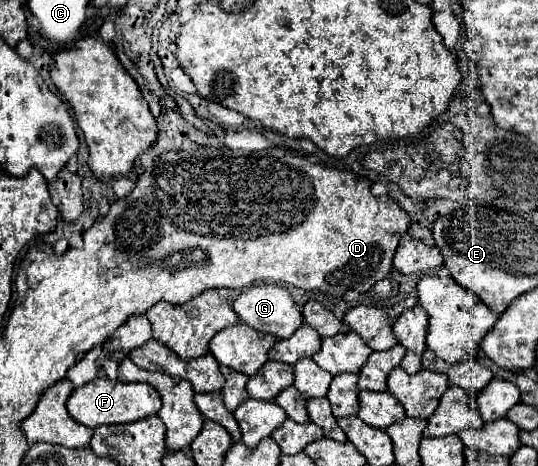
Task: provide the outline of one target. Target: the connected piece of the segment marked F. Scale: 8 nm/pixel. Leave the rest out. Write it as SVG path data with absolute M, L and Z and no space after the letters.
M93 379L91 383L75 389L67 401L67 411L71 413L71 417L77 423L87 425L91 429L99 425L139 421L139 419L157 415L159 407L161 407L161 397L149 383L121 383L111 379Z

